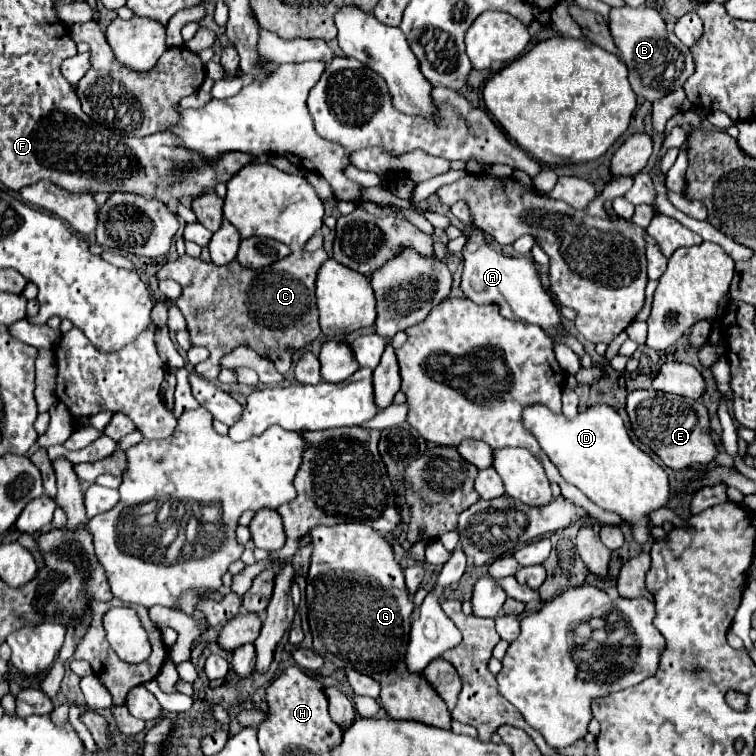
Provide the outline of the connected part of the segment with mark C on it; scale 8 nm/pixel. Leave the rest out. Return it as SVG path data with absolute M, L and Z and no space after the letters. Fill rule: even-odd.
M322 248L316 252L294 250L284 260L260 270L242 268L236 260L228 266L214 266L188 254L166 262L156 276L172 278L182 286L182 294L174 300L174 306L178 306L186 318L192 346L204 346L210 352L210 358L198 364L196 372L206 380L216 380L220 358L232 348L246 344L272 360L278 372L286 374L292 364L288 346L300 350L320 334L314 282L326 258L328 254Z

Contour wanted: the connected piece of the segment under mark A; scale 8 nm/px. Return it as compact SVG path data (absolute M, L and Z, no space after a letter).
M456 202L450 206L452 214L466 226L464 236L468 242L462 248L464 272L462 272L462 292L476 304L498 304L500 314L508 320L520 320L540 326L548 336L560 336L562 318L556 312L548 292L540 284L536 262L528 256L504 256L490 248L484 232L472 224L472 212L466 202Z

